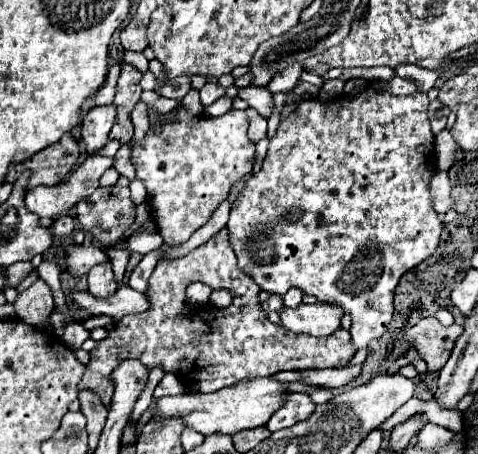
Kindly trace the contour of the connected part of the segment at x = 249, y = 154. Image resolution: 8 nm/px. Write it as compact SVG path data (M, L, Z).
M177 105L175 113L177 119L171 123L169 115L157 119L149 109L149 119L155 123L155 129L149 129L147 137L133 145L131 153L137 177L147 187L159 233L169 245L181 245L211 217L217 205L227 199L231 185L251 173L255 157L255 143L247 139L249 123L245 111L231 109L211 119L201 115L193 117L183 105Z

